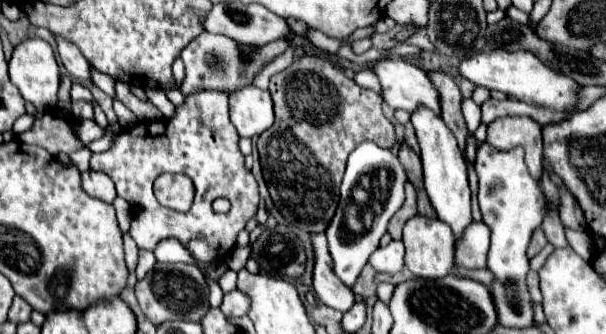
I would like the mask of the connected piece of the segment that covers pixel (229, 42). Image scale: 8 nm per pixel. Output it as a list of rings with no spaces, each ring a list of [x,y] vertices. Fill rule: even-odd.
[[[203,31],[201,35],[197,35],[197,37],[181,51],[181,59],[183,59],[185,71],[187,71],[187,77],[185,77],[185,81],[183,81],[181,93],[183,93],[183,95],[191,95],[191,93],[197,93],[197,91],[201,91],[201,89],[219,89],[219,91],[233,93],[233,91],[237,91],[237,89],[241,89],[241,87],[247,87],[247,85],[251,83],[251,79],[253,79],[269,61],[273,61],[277,55],[281,55],[281,53],[287,49],[287,45],[289,45],[289,43],[287,43],[285,39],[273,41],[273,43],[269,43],[269,45],[257,49],[251,63],[243,63],[243,61],[241,61],[241,55],[239,55],[239,47],[237,47],[237,43],[235,43],[233,39]]]

